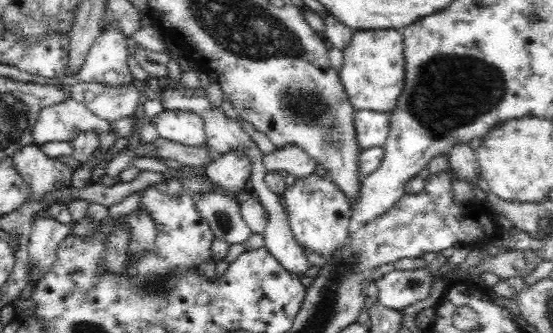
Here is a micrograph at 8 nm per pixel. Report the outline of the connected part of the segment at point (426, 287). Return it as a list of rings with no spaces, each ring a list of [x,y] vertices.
[[[423,268],[414,271],[395,269],[374,283],[377,285],[376,304],[387,309],[407,309],[430,291],[430,277]]]

